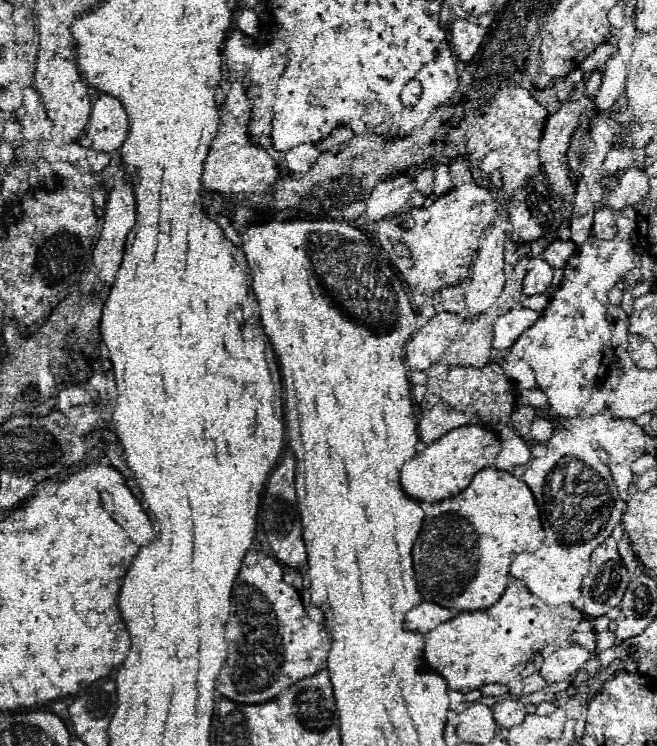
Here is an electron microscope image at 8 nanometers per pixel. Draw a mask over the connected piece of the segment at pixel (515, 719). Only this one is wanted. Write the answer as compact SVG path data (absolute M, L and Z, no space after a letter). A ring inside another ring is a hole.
M507 700L507 702L499 702L495 708L493 708L493 718L495 722L509 730L517 724L521 724L521 720L525 718L525 704L521 704L519 700Z

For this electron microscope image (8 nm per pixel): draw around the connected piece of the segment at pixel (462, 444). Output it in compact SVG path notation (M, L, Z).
M465 424L457 430L443 434L413 460L409 460L401 472L401 488L417 502L441 502L459 494L475 476L477 470L491 466L499 452L499 442L493 430L485 424Z

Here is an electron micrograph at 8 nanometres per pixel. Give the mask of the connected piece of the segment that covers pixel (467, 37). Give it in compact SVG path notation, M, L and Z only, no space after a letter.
M457 18L451 26L450 45L456 57L463 62L469 62L481 47L483 28L471 24L463 18Z

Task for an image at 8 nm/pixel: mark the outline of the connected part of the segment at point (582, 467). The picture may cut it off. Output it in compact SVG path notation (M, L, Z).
M559 430L547 440L547 454L543 458L527 460L523 482L533 494L545 538L537 552L517 554L513 558L509 576L523 582L529 592L549 606L569 604L579 608L579 586L587 576L591 552L621 524L621 500L617 488L591 444L573 440L567 430Z

